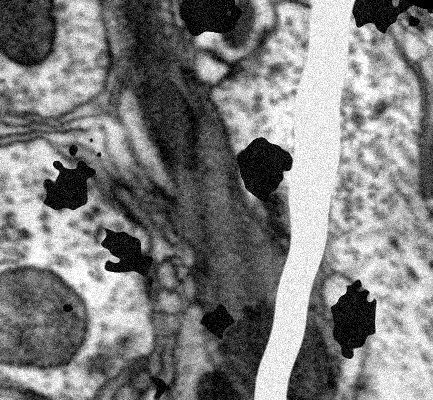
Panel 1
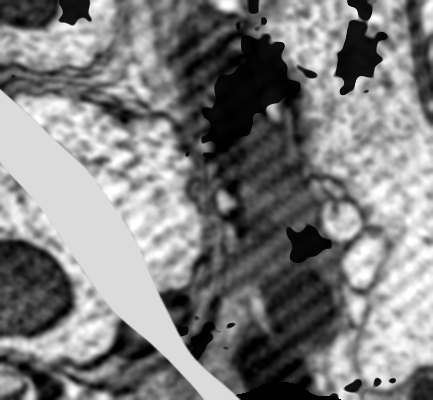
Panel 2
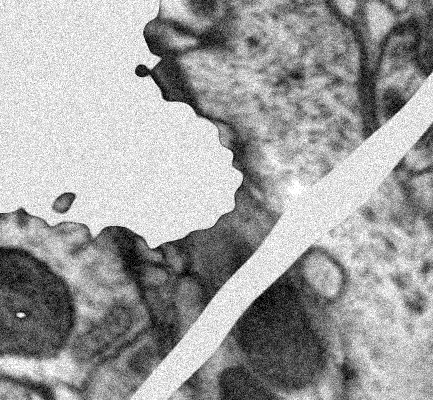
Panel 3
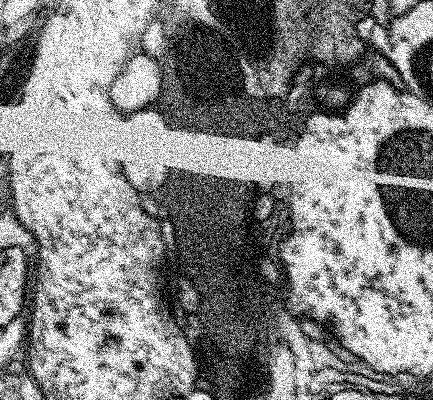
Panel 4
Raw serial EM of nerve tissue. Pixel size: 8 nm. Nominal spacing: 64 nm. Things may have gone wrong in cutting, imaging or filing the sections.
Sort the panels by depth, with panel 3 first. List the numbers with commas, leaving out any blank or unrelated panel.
3, 1, 4, 2

